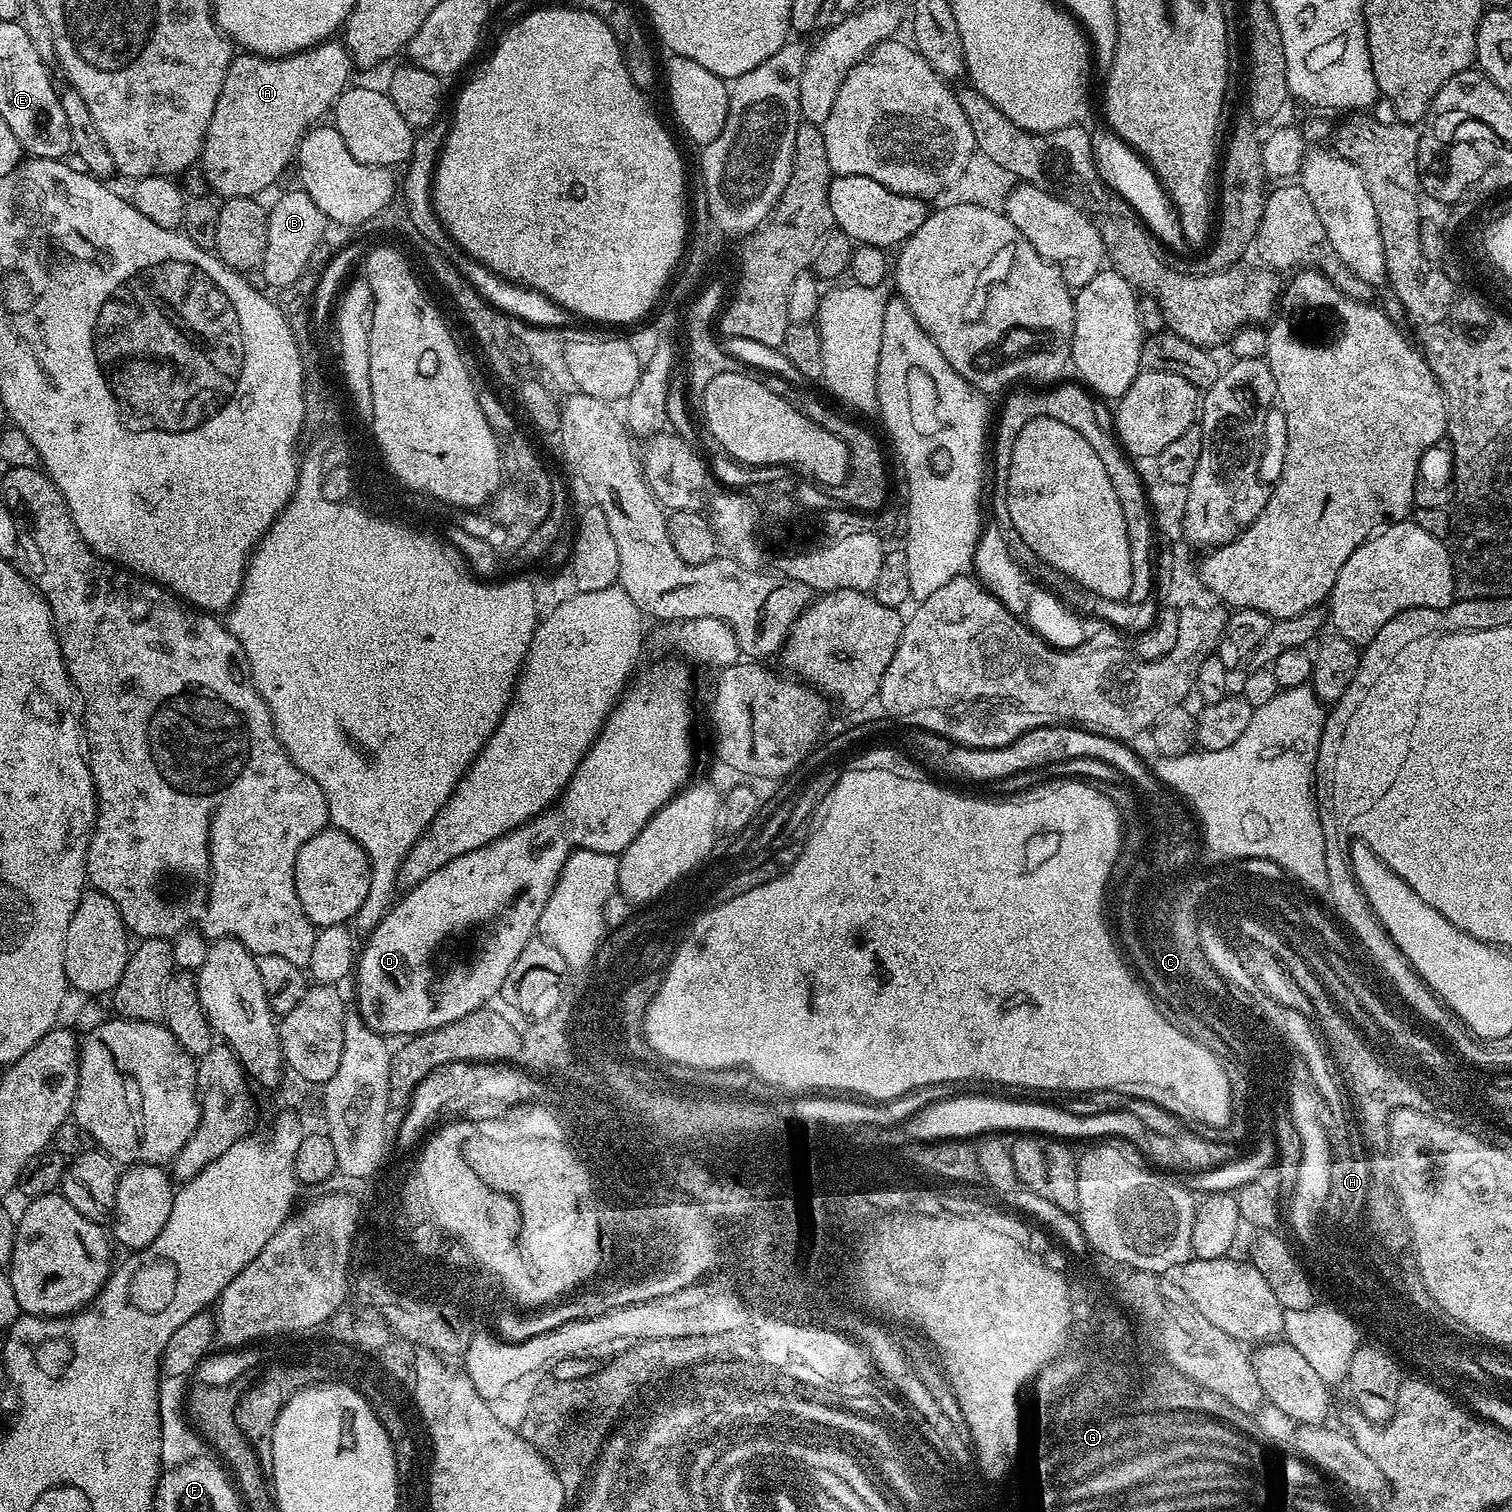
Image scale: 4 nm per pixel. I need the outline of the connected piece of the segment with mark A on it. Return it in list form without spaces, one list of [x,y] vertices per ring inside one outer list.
[[[329,38],[322,44],[315,44],[305,52],[293,56],[258,56],[255,54],[233,55],[232,64],[224,73],[222,94],[210,126],[204,135],[204,146],[200,150],[199,167],[204,167],[204,176],[217,197],[230,196],[259,197],[295,161],[296,149],[304,133],[317,123],[324,111],[331,109],[340,93],[349,87],[348,75],[354,72],[352,57],[339,39]]]

